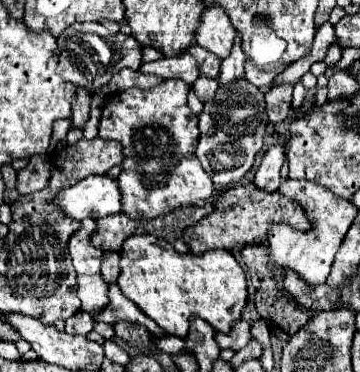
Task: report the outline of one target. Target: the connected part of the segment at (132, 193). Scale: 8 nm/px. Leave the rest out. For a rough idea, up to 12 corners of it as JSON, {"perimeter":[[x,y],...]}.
{"perimeter":[[191,86],[111,94],[99,136],[123,144],[123,214],[213,198]]}

